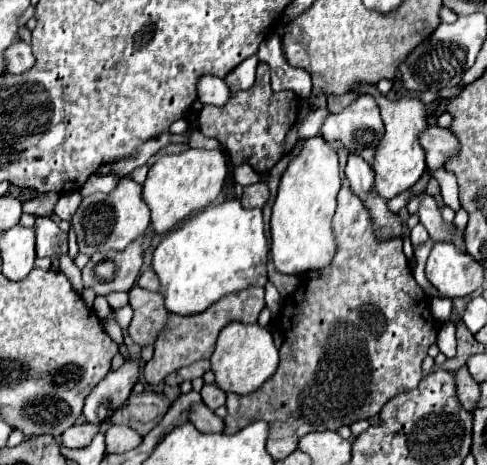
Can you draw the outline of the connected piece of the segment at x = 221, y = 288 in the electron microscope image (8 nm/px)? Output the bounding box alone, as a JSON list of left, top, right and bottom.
[153,208,267,316]

